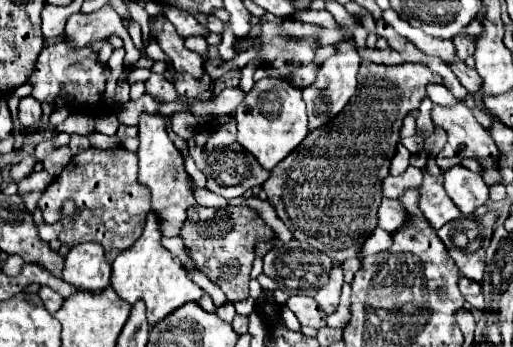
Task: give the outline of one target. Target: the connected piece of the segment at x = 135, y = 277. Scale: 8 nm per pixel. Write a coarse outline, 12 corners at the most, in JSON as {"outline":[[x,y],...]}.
{"outline":[[150,211],[140,239],[118,253],[110,285],[146,301],[150,327],[204,291],[162,245]]}

